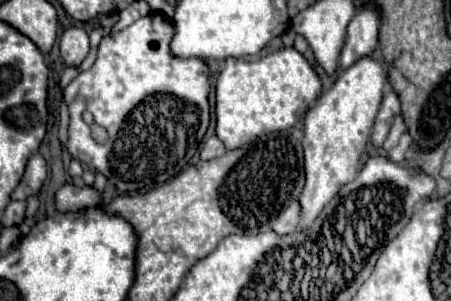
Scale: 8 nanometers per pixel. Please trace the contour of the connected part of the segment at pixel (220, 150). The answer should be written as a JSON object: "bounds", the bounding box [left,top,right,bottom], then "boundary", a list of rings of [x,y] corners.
{"bounds":[200,137,226,161],"boundary":[[[210,137],[210,139],[202,145],[200,159],[202,159],[202,161],[210,161],[210,159],[216,159],[216,157],[222,157],[224,153],[226,153],[224,143],[222,143],[218,137]]]}

